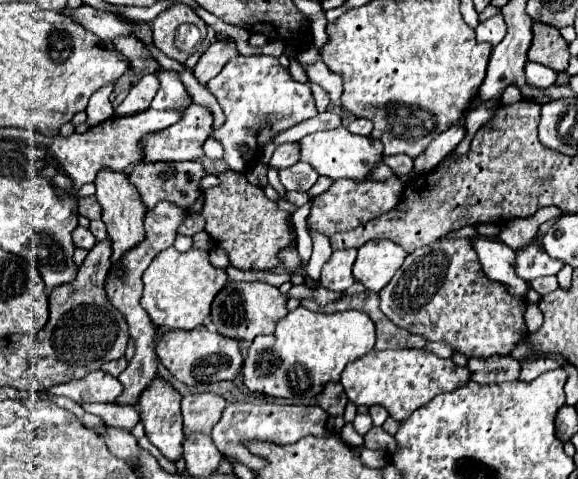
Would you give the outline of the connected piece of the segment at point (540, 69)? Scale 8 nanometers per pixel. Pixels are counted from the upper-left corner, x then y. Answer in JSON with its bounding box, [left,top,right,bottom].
[524,60,558,88]

